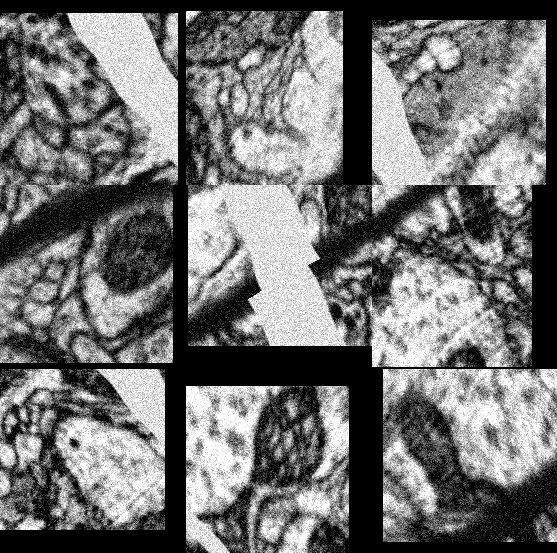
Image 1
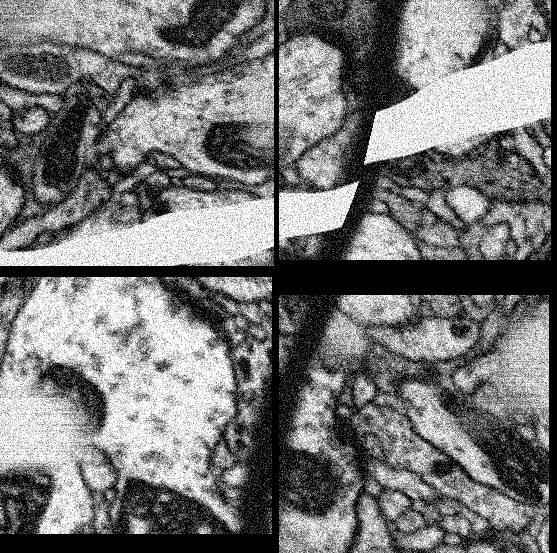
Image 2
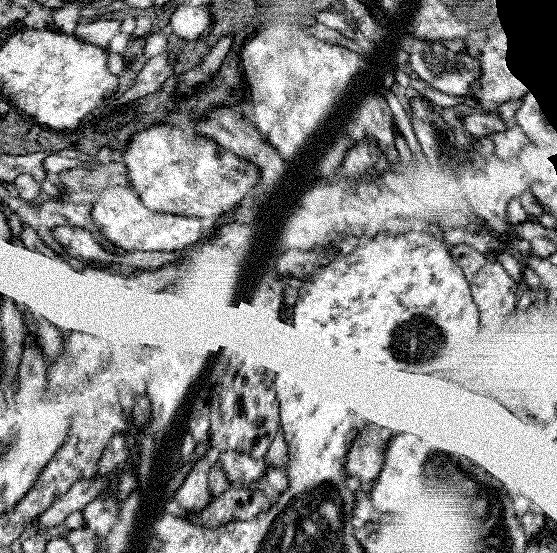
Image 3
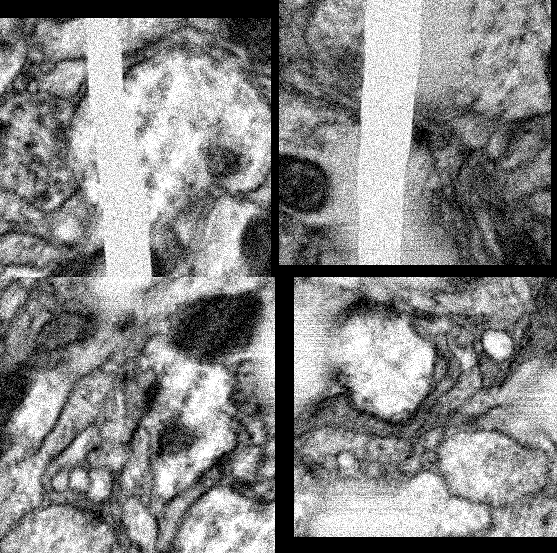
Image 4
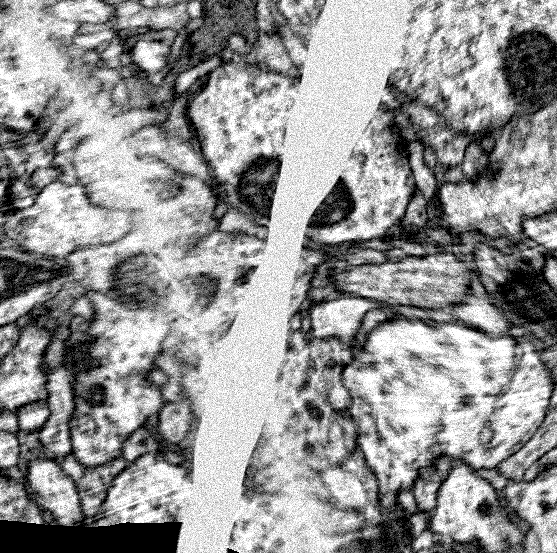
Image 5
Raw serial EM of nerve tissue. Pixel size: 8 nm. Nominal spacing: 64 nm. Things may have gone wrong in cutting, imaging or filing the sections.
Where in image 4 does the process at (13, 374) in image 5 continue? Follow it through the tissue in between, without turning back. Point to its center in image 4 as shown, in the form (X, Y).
(112, 425)

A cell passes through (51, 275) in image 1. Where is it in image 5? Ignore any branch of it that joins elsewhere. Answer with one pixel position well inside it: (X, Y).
(28, 419)

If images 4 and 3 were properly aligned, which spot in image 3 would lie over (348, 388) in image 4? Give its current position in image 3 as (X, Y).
(13, 105)

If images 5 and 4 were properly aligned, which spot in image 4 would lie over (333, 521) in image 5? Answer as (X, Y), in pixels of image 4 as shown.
(44, 256)

